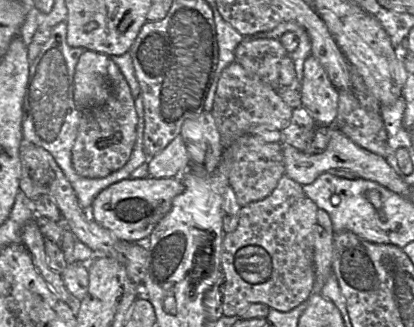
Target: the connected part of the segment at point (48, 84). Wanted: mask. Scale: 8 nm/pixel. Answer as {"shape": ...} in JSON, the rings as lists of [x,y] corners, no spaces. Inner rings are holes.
{"shape":[[[66,22],[58,23],[51,29],[51,35],[49,39],[42,46],[39,55],[36,57],[36,59],[30,63],[29,77],[23,101],[22,134],[24,140],[36,146],[42,147],[43,149],[45,149],[50,153],[50,155],[53,157],[57,165],[64,173],[66,179],[72,185],[78,197],[80,206],[83,209],[88,210],[89,213],[93,200],[101,191],[103,191],[104,189],[106,189],[107,187],[109,187],[114,183],[120,182],[128,178],[132,179],[147,178],[149,177],[149,168],[147,162],[147,155],[143,150],[144,106],[143,106],[143,98],[140,94],[135,100],[135,109],[138,115],[138,123],[136,127],[137,137],[128,162],[121,169],[103,178],[82,177],[79,174],[77,174],[77,172],[74,170],[71,160],[72,148],[78,134],[80,119],[84,111],[76,106],[73,98],[74,73],[78,60],[85,51],[86,51],[85,48],[81,47],[72,48],[68,45]]]}

